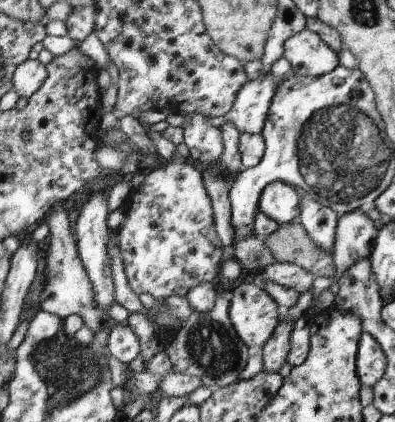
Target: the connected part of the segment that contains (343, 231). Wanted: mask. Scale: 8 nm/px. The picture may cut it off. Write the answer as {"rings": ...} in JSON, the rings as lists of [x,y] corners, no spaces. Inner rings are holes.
{"rings":[[[360,208],[354,212],[341,215],[337,221],[335,243],[333,247],[333,263],[335,263],[335,277],[317,277],[312,283],[313,305],[310,310],[315,311],[321,293],[334,282],[338,282],[343,275],[359,259],[369,257],[373,251],[378,227],[375,226],[365,213],[367,208]]]}

